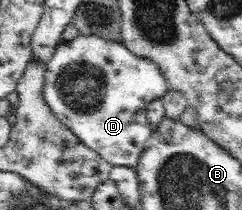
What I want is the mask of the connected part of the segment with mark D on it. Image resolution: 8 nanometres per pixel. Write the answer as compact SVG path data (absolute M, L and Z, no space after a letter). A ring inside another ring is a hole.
M79 35L70 41L62 41L46 63L43 85L44 100L61 123L112 167L129 168L136 168L153 135L146 114L147 105L157 97L162 98L168 89L168 80L147 56L135 55L121 42L107 41L97 35Z

